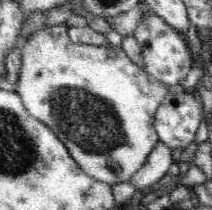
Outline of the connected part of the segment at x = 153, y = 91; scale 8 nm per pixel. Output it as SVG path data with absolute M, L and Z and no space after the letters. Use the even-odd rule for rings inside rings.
M61 23L33 33L22 46L21 63L17 92L24 106L33 117L49 125L85 173L113 186L129 181L146 164L149 154L160 143L153 120L169 95L169 87L130 59L123 48L109 42L103 45L73 43L68 27Z

